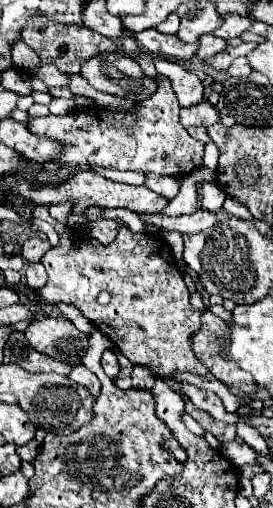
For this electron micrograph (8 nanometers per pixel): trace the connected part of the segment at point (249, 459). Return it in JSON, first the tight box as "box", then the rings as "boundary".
{"box":[221,443,257,467],"boundary":[[[221,443],[221,453],[235,465],[235,467],[245,467],[245,465],[255,465],[257,463],[257,451],[251,449],[245,443]]]}

